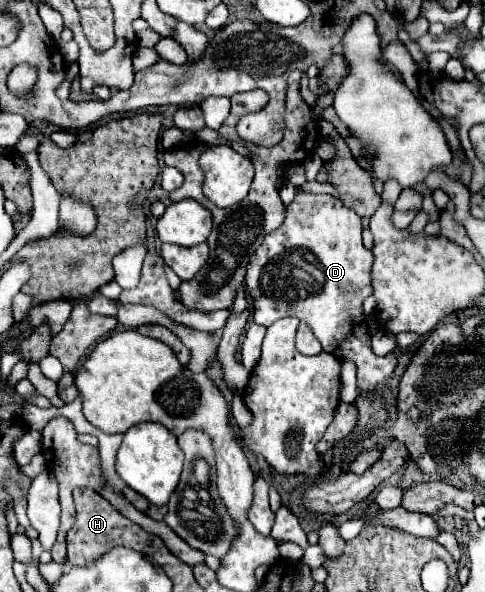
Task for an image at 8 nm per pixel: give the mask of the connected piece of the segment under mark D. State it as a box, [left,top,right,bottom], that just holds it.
[247,193,397,391]

